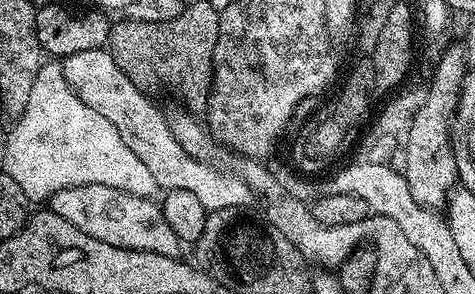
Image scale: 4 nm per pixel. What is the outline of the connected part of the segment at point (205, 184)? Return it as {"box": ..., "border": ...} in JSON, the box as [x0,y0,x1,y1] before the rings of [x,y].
{"box":[61,49,253,213],"border":[[[89,49],[85,53],[73,53],[66,56],[61,63],[65,81],[101,117],[105,117],[113,124],[113,129],[121,133],[121,141],[141,157],[141,161],[153,173],[153,181],[157,181],[160,188],[172,191],[173,189],[186,189],[194,193],[205,205],[208,213],[217,209],[250,208],[253,192],[245,180],[238,174],[222,175],[210,162],[195,159],[173,137],[168,116],[162,115],[155,108],[155,103],[148,92],[135,87],[129,77],[117,65],[117,61],[107,49]]]}

